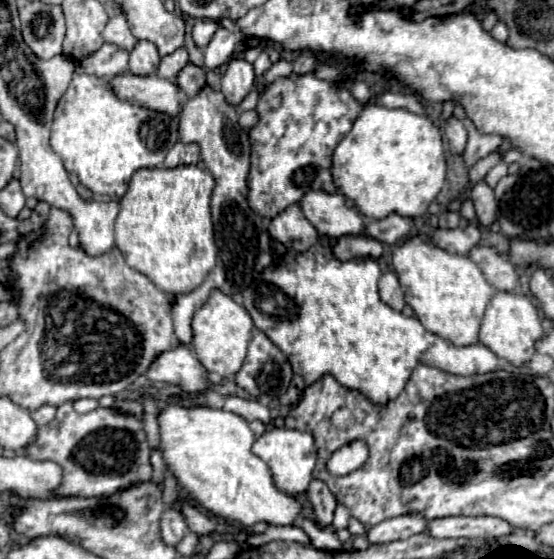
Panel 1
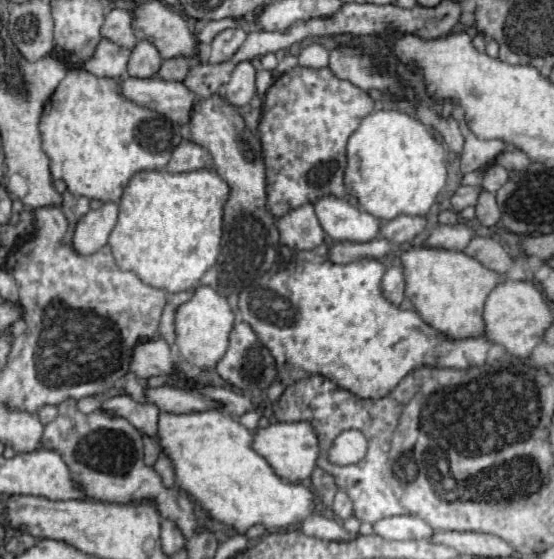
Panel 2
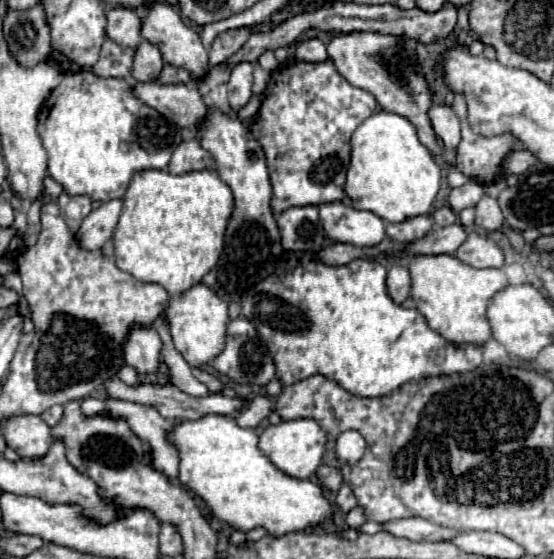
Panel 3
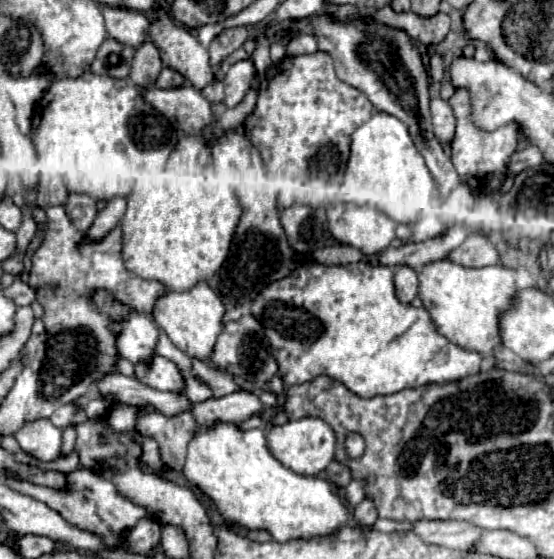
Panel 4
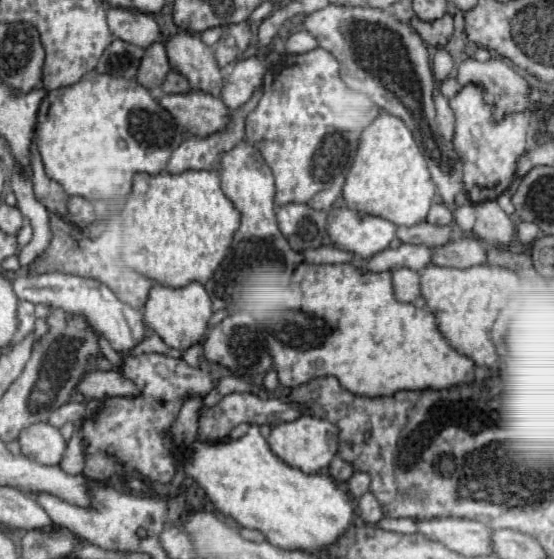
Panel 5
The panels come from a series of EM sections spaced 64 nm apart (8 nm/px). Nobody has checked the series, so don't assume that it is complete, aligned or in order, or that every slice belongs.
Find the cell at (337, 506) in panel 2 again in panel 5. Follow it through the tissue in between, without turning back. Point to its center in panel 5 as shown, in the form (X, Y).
(358, 484)

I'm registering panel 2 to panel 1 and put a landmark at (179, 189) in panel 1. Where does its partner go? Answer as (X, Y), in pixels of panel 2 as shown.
(184, 192)

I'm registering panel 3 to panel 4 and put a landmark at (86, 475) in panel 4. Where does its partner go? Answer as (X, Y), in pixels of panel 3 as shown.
(82, 475)

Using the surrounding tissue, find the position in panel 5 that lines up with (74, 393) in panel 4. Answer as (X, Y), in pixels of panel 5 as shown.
(70, 393)

